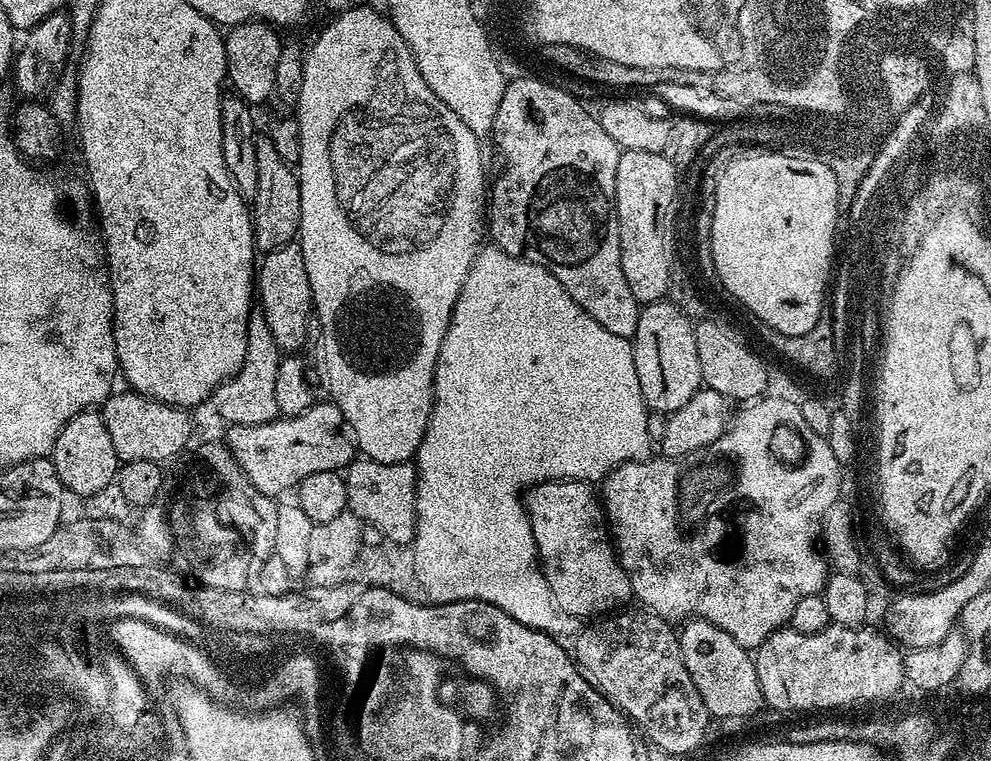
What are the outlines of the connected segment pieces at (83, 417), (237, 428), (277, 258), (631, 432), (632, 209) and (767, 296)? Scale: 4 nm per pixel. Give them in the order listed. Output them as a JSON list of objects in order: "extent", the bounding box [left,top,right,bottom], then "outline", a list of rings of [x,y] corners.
[{"extent":[50,411,121,497],"outline":[[[99,411],[80,412],[58,434],[50,453],[52,465],[58,470],[58,478],[65,489],[73,491],[82,497],[102,490],[102,486],[113,483],[116,479],[116,469],[121,460],[114,454],[114,442],[110,442],[110,434],[106,431],[104,419]]]},{"extent":[227,402,354,498],"outline":[[[331,402],[313,403],[298,416],[277,418],[265,424],[234,424],[227,430],[228,449],[241,470],[258,491],[273,498],[299,488],[310,474],[347,469],[354,459],[354,444],[346,431],[344,416]]]},{"extent":[254,242,314,353],"outline":[[[293,242],[267,253],[259,261],[254,284],[258,289],[259,309],[264,313],[281,353],[299,353],[299,348],[309,343],[308,321],[314,316],[310,278],[306,278],[306,262],[299,243]]]},{"extent":[410,247,654,633],"outline":[[[485,247],[476,255],[474,266],[452,311],[450,326],[446,330],[446,338],[442,342],[442,350],[436,363],[432,387],[432,417],[414,457],[418,477],[416,539],[412,541],[410,549],[424,576],[424,585],[434,596],[460,596],[463,600],[494,602],[494,606],[506,610],[506,614],[518,618],[518,622],[536,628],[539,632],[555,633],[555,628],[560,623],[565,623],[566,617],[556,607],[556,599],[552,596],[536,555],[536,543],[528,521],[528,509],[525,501],[521,499],[525,491],[524,484],[535,486],[544,484],[547,480],[600,482],[626,462],[649,459],[654,452],[650,430],[646,430],[649,411],[642,398],[642,386],[638,386],[638,370],[634,370],[631,343],[627,339],[610,334],[606,326],[598,326],[598,322],[594,322],[594,318],[590,318],[590,314],[586,314],[586,310],[582,310],[582,306],[574,302],[574,298],[570,298],[562,282],[558,282],[558,278],[554,278],[554,274],[550,274],[542,266],[514,258],[498,247]]]},{"extent":[616,150,674,306],"outline":[[[624,150],[618,158],[616,217],[622,250],[622,274],[626,274],[626,286],[630,286],[630,294],[634,294],[641,306],[665,299],[674,279],[674,241],[658,234],[656,230],[656,216],[662,214],[662,204],[670,196],[668,168],[671,165],[663,152],[650,150]]]},{"extent":[712,156,838,335],"outline":[[[751,156],[738,162],[730,162],[722,171],[722,178],[717,179],[717,194],[714,202],[712,252],[713,264],[716,267],[716,277],[719,287],[725,288],[744,308],[749,308],[751,315],[760,319],[767,327],[786,335],[805,334],[814,329],[820,318],[820,312],[826,308],[826,293],[830,288],[830,277],[834,272],[834,253],[837,251],[836,219],[838,218],[838,184],[828,166],[803,156],[800,160],[781,158],[780,156]]]}]

